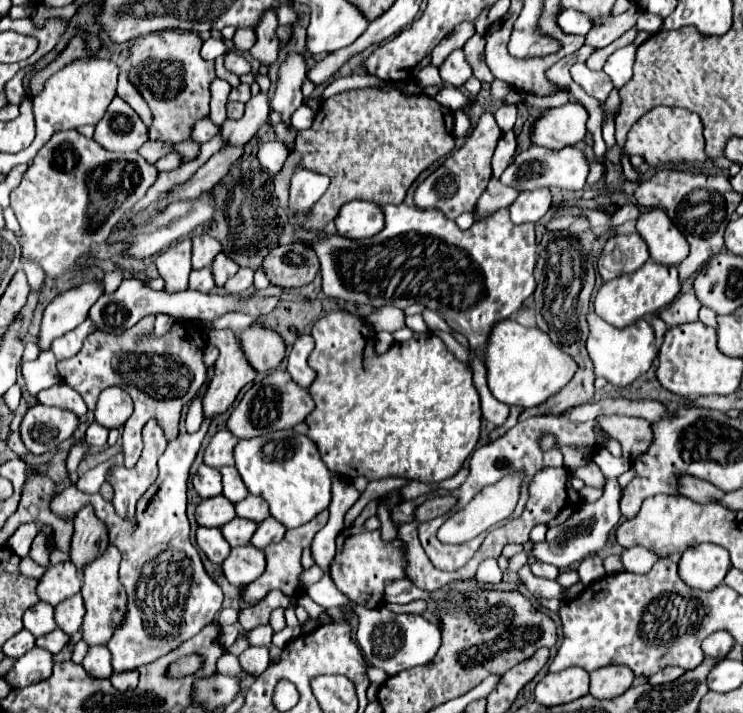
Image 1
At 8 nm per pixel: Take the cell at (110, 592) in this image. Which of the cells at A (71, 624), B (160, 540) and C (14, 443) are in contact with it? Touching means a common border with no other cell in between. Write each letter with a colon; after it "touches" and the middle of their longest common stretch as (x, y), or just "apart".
A: touches (84, 608)
B: touches (123, 588)
C: apart

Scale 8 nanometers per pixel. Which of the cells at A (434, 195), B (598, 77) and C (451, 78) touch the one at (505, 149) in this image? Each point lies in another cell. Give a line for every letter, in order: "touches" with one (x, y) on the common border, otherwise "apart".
A: touches (492, 156)
B: apart
C: apart

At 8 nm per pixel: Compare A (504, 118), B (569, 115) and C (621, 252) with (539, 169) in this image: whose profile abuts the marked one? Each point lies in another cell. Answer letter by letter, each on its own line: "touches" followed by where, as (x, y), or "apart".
A: apart
B: touches (552, 148)
C: apart

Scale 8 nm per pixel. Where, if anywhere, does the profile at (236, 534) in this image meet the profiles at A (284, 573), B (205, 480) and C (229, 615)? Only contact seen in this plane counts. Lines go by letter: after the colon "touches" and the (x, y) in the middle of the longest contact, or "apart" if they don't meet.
A: apart
B: apart
C: apart

